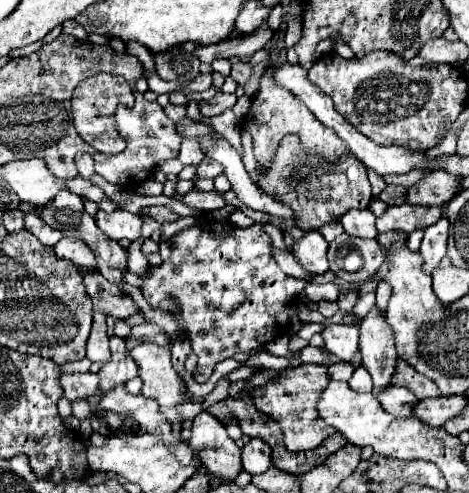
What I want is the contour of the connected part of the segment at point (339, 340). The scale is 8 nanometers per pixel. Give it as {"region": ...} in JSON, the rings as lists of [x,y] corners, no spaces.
{"region":[[[327,324],[321,330],[325,340],[325,348],[335,354],[339,360],[349,362],[355,352],[359,352],[359,328],[357,326],[341,326],[341,324]]]}

